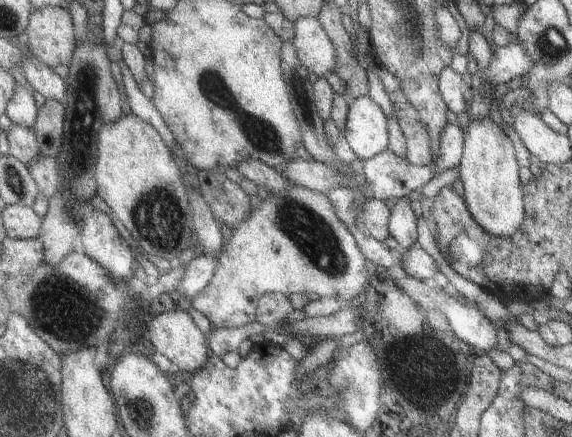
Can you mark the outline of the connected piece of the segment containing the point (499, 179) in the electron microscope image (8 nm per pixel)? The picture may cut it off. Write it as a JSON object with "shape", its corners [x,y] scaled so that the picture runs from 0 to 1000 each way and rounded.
{"shape":[[[857,268],[822,277],[815,288],[801,389],[809,416],[809,451],[825,499],[867,545],[906,529],[918,497],[918,476],[899,330]]]}

